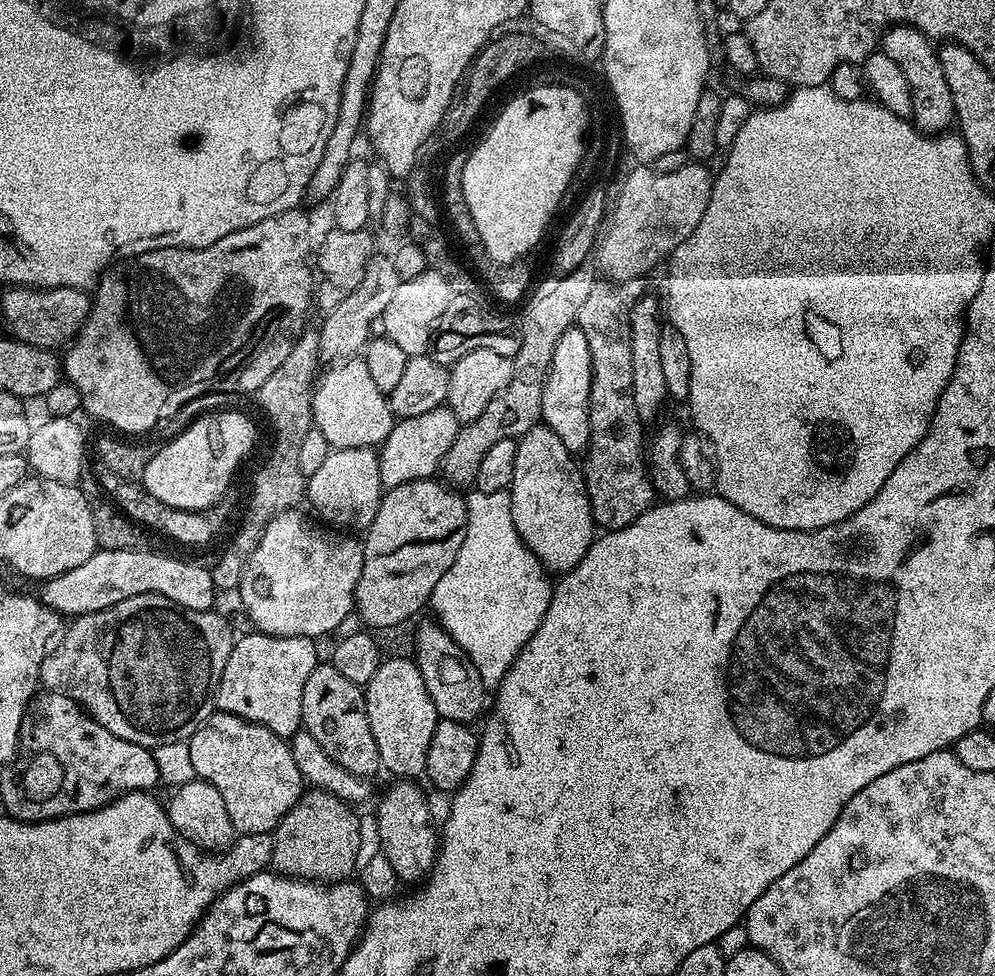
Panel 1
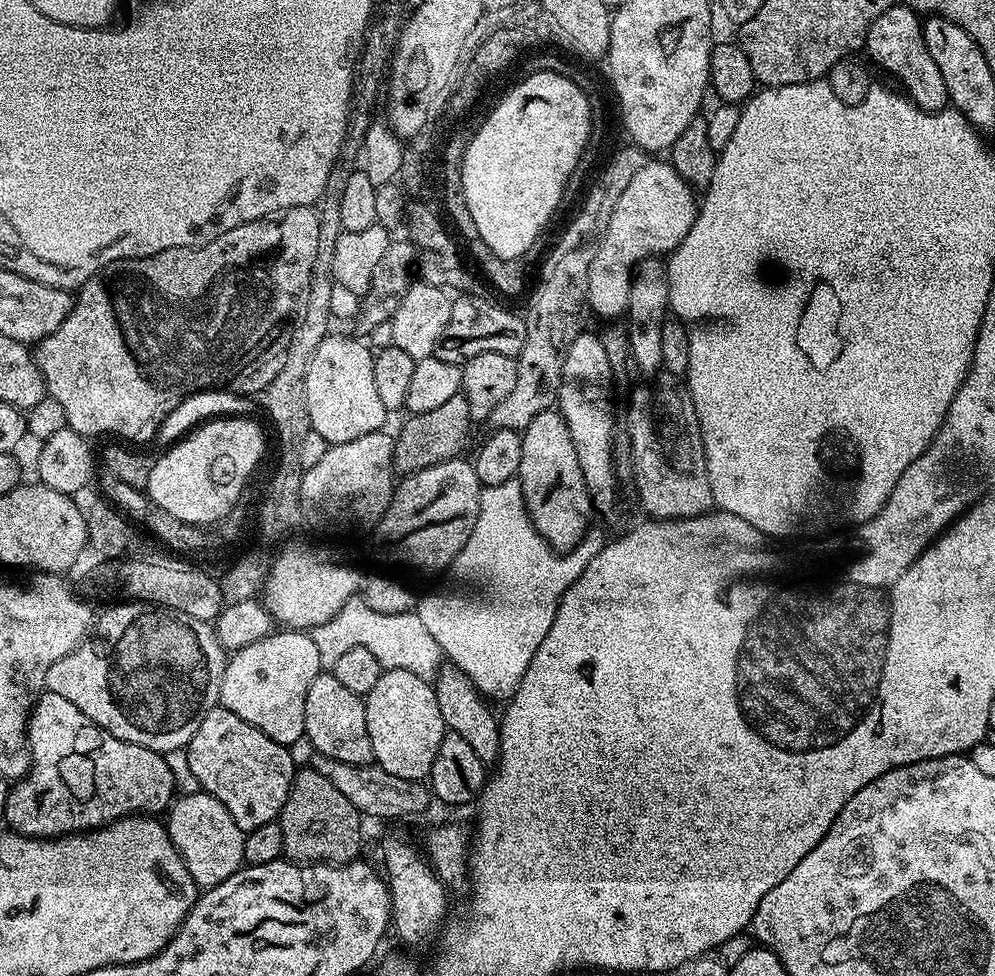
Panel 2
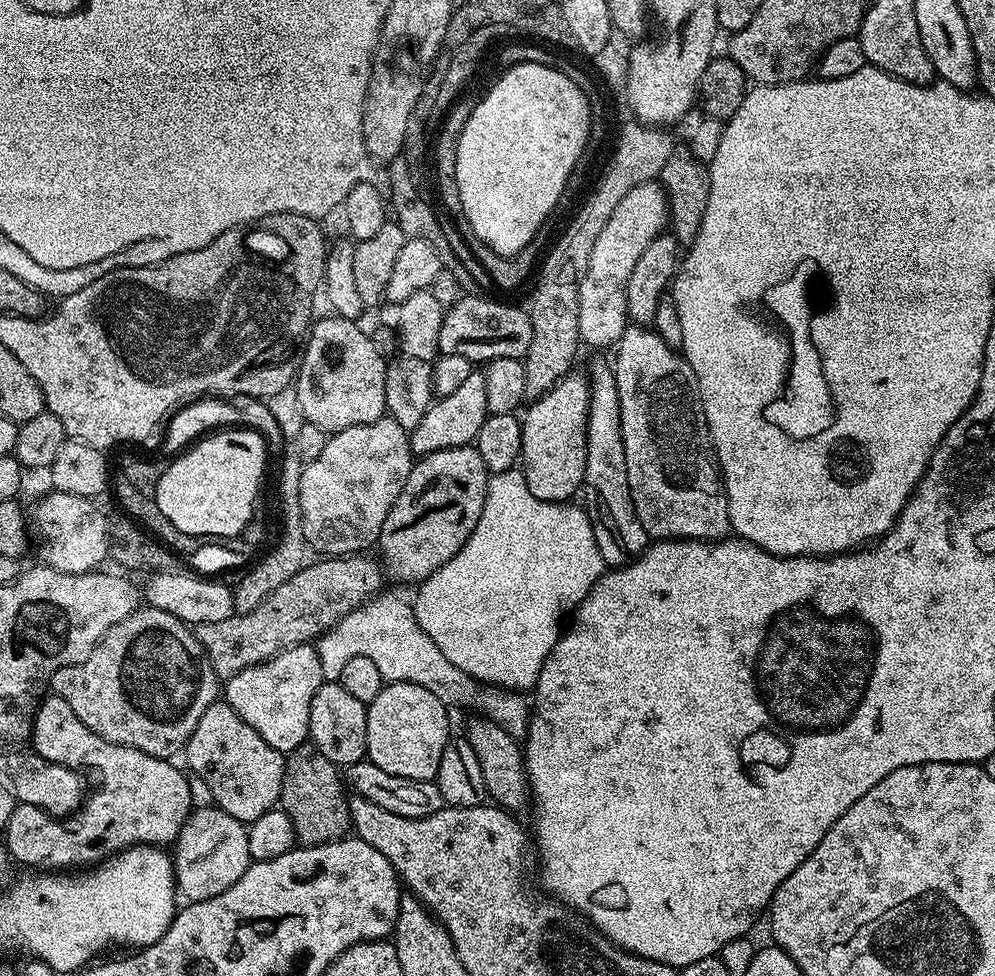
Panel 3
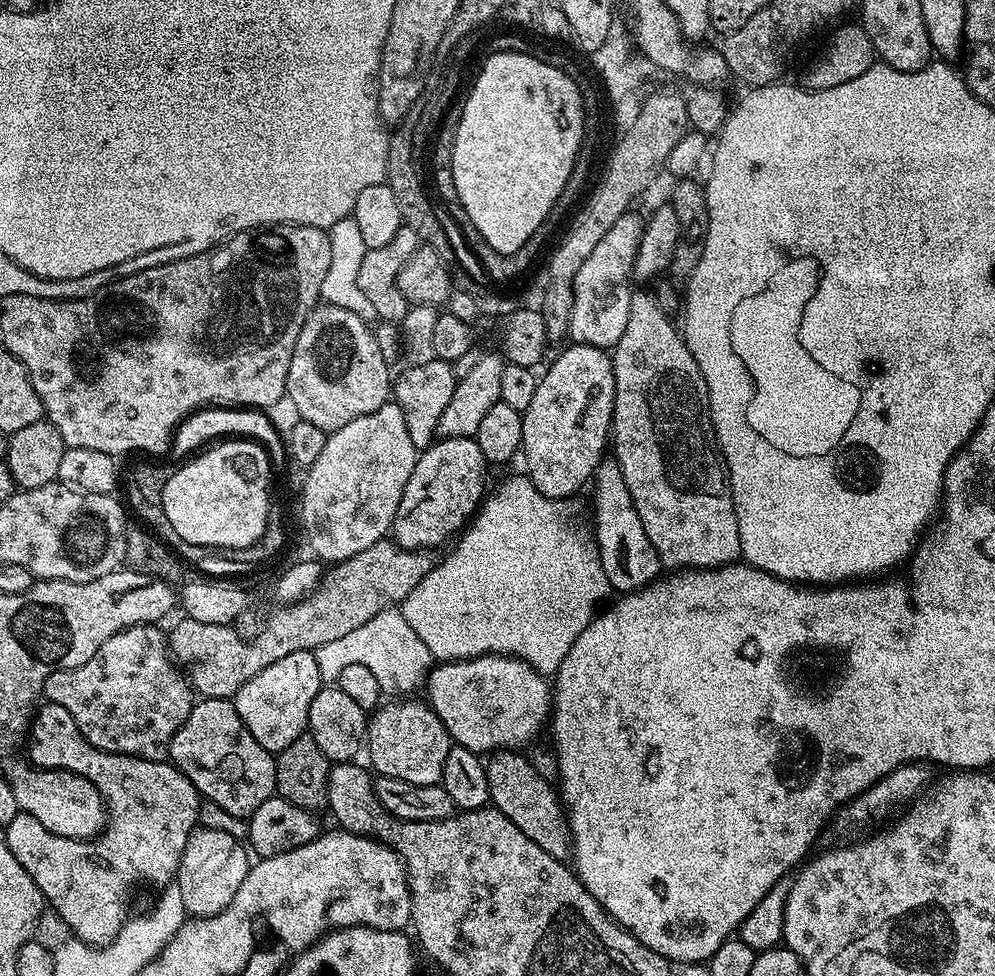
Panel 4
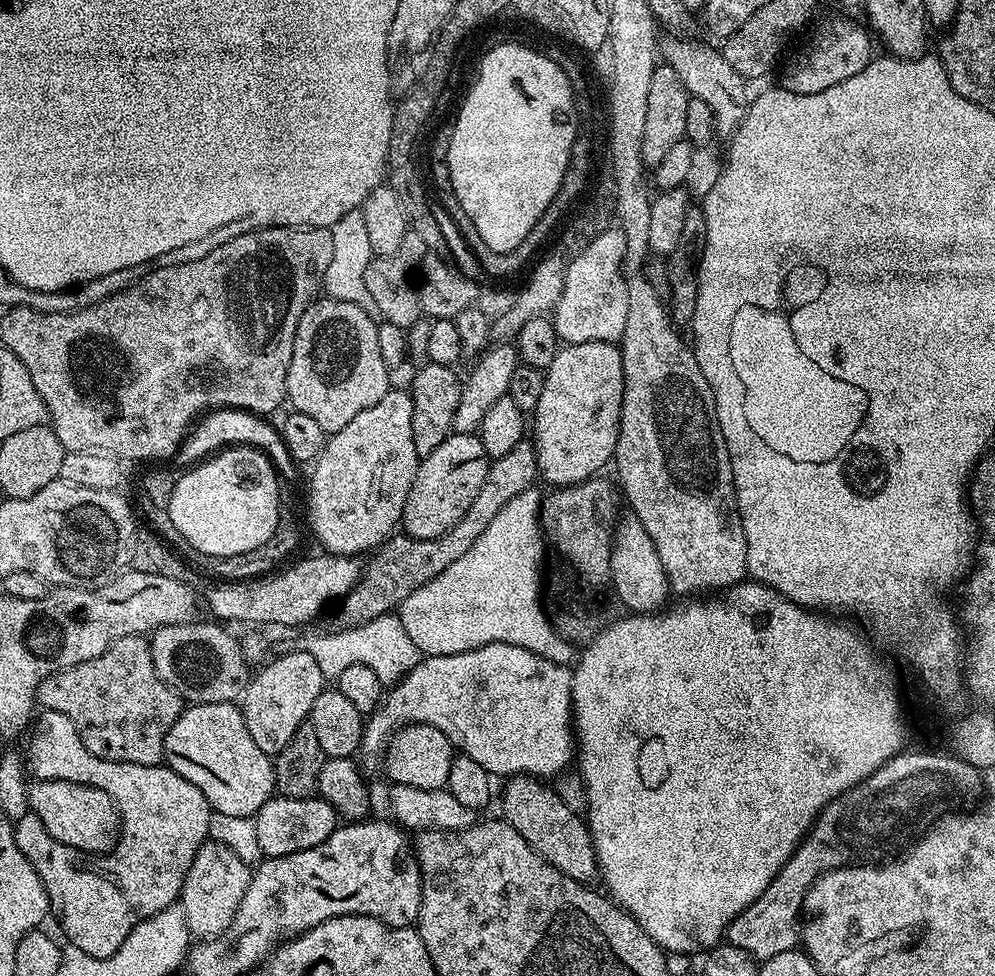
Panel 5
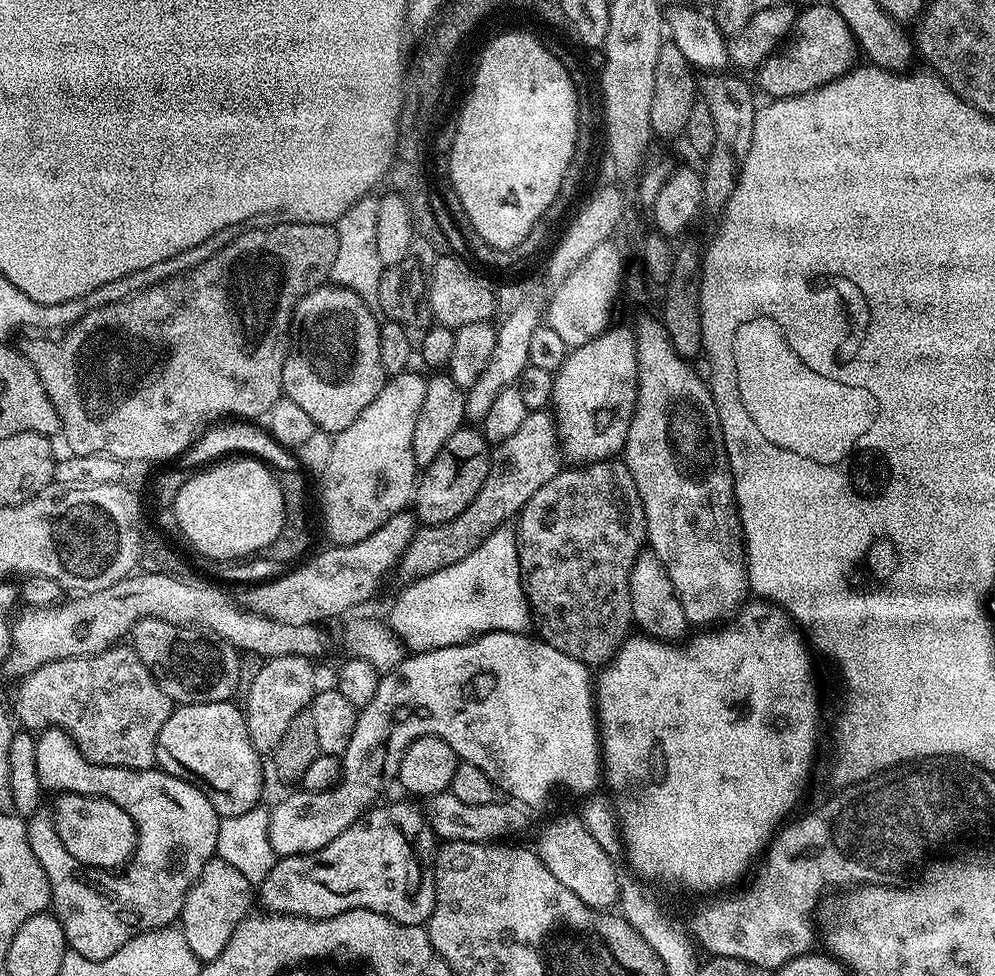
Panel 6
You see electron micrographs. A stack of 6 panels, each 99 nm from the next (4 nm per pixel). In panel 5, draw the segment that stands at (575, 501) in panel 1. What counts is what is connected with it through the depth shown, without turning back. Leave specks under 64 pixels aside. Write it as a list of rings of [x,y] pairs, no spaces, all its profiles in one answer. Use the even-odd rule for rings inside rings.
[[[582,342],[564,344],[556,353],[554,362],[544,372],[542,395],[538,406],[530,414],[530,443],[536,450],[536,471],[541,481],[556,488],[591,480],[604,467],[613,463],[622,418],[624,375],[622,354],[613,342]]]

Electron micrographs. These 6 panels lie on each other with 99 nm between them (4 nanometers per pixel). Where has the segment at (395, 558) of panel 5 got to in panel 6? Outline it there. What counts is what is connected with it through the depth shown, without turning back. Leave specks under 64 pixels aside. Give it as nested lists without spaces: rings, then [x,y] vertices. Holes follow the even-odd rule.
[[[548,410],[529,412],[516,433],[492,448],[490,470],[486,474],[486,482],[482,482],[482,490],[474,494],[474,502],[470,502],[470,506],[466,506],[458,518],[450,518],[450,522],[417,527],[416,536],[398,566],[399,571],[404,571],[405,581],[418,580],[446,566],[454,566],[454,562],[462,562],[462,558],[478,550],[478,546],[482,546],[482,542],[486,542],[494,530],[505,527],[513,518],[519,517],[520,511],[526,502],[530,502],[530,498],[534,498],[535,492],[562,470],[560,456],[562,441],[553,413]]]

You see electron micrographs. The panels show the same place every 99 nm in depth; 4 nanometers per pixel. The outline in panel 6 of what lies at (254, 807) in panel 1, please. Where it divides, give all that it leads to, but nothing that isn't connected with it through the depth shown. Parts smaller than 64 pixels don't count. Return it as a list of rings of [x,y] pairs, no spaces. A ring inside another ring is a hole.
[[[226,700],[173,707],[170,718],[166,718],[162,730],[158,730],[157,765],[172,776],[182,778],[200,788],[202,794],[210,798],[210,806],[214,806],[214,810],[221,818],[246,814],[246,810],[261,803],[260,787],[264,784],[264,776],[260,773],[260,760],[262,760],[261,753],[256,752],[250,742],[243,711],[235,703]]]

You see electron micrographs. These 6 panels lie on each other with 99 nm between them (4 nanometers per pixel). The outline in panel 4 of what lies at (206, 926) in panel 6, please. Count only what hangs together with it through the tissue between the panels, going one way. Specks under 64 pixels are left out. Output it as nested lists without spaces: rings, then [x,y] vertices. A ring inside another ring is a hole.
[[[197,827],[186,842],[180,867],[174,873],[174,882],[182,886],[184,911],[189,917],[213,916],[222,911],[238,894],[238,886],[246,878],[250,867],[250,852],[239,839],[222,830]]]

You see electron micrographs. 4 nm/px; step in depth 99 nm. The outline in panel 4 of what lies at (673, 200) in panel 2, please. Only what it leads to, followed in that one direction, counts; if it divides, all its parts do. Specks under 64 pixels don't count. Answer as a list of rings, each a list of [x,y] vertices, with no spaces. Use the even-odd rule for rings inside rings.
[[[630,210],[610,230],[602,237],[602,242],[590,250],[586,262],[582,262],[582,267],[578,274],[574,274],[572,279],[572,289],[574,290],[574,302],[572,303],[572,317],[568,327],[568,336],[577,344],[589,344],[595,348],[611,350],[616,347],[618,338],[622,338],[622,330],[626,330],[626,318],[630,318],[630,298],[634,291],[633,285],[628,285],[628,280],[633,279],[632,267],[634,258],[638,254],[638,242],[644,229],[641,217],[635,216],[635,211]]]

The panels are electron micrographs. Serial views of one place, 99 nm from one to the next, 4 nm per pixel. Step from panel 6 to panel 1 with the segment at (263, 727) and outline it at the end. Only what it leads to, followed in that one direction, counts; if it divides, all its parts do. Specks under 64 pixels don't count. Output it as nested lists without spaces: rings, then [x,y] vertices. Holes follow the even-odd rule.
[[[255,630],[249,631],[249,633],[249,636],[244,636],[241,640],[239,637],[233,643],[230,650],[230,658],[226,658],[226,666],[222,670],[222,678],[216,687],[215,707],[219,711],[241,716],[242,719],[249,720],[252,724],[261,724],[262,727],[270,729],[275,736],[290,738],[295,732],[301,731],[302,728],[302,689],[306,686],[306,678],[310,678],[310,674],[315,670],[318,663],[318,657],[316,657],[317,641],[306,636],[268,636],[265,632],[257,632]]]

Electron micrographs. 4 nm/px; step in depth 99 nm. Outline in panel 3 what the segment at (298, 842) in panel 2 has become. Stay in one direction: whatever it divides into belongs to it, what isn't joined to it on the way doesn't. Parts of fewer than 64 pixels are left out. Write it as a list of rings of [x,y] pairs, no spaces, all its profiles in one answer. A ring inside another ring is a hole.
[[[306,742],[287,753],[279,807],[283,808],[284,813],[290,818],[297,841],[301,845],[329,844],[332,840],[342,840],[349,835],[352,819],[348,809],[349,797],[344,796],[344,792],[346,793],[346,784],[342,779],[341,769],[334,762],[330,762],[330,758],[326,758],[326,754],[322,754],[322,750],[318,750],[315,744]]]

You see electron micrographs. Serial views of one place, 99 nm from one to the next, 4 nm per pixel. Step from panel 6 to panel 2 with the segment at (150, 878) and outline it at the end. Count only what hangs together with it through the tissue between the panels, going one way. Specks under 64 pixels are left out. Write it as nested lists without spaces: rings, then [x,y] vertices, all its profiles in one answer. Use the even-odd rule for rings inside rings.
[[[47,690],[41,692],[28,718],[28,749],[32,755],[32,767],[24,779],[9,787],[6,810],[2,814],[2,820],[8,823],[5,825],[19,836],[55,838],[102,828],[123,816],[160,814],[156,812],[163,813],[178,792],[174,774],[170,774],[170,766],[166,766],[161,753],[114,738],[114,734],[90,722],[74,702]]]

